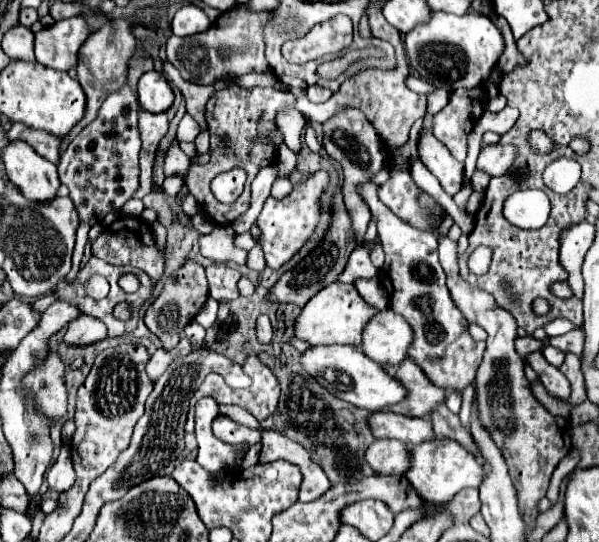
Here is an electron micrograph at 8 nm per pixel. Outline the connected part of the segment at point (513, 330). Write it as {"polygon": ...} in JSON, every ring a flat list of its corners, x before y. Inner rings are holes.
{"polygon":[[442,237,438,243,440,265,448,275,448,291,454,305,462,311,462,315,484,327,488,331,486,353,484,361,476,373,476,399,478,399,478,417,482,427,490,433,492,441,502,451,512,483,518,493,520,513,526,525,534,525,538,517,538,501,546,495,552,471,556,469,558,461,570,451,570,437,568,429,562,427,552,413,548,413,532,395,530,383,524,377,524,363,514,347,517,336,517,323,500,309,490,297,490,293,482,289,474,289,466,285,458,273,458,257,456,257,458,243]]}

